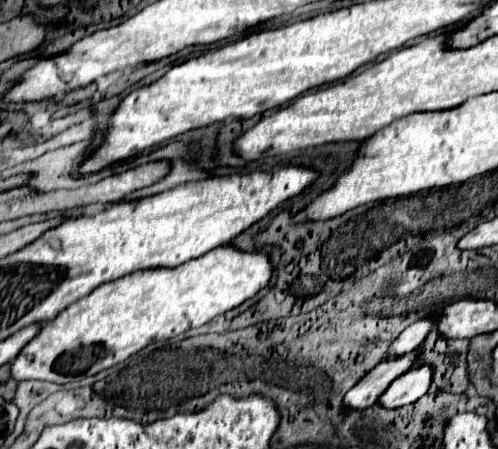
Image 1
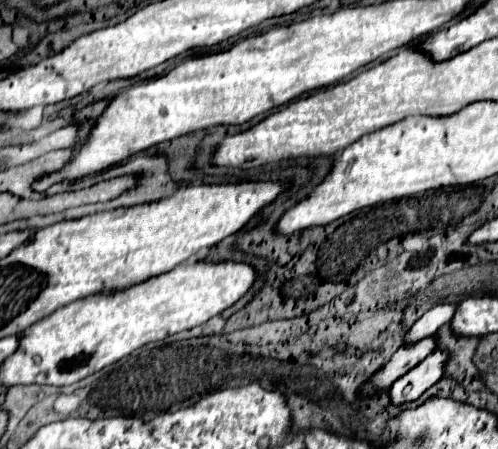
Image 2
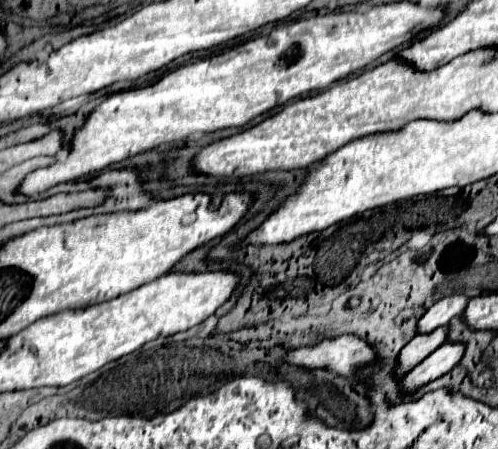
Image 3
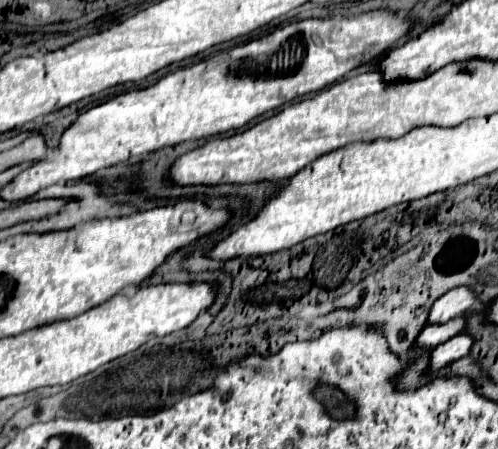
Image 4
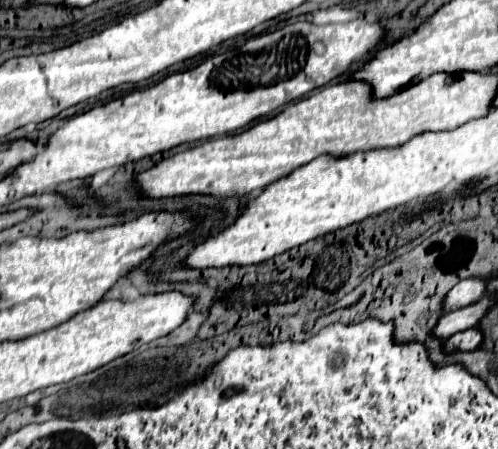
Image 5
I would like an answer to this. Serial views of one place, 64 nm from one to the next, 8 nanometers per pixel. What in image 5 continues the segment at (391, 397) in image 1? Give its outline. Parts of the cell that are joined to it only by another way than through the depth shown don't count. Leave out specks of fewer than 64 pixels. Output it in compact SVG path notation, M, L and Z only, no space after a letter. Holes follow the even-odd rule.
M468 328L464 332L458 332L456 336L448 338L446 352L452 350L476 350L482 344L482 330L480 328Z

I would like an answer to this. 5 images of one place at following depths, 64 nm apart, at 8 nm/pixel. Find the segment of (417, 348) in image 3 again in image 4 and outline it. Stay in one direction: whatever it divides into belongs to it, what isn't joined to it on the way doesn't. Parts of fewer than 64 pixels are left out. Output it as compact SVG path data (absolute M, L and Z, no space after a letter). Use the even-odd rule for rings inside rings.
M466 314L456 316L454 320L448 320L448 322L444 322L444 324L428 324L428 326L420 332L416 344L418 344L418 348L422 348L422 346L436 348L438 344L446 342L448 338L452 338L452 336L464 332L464 328L466 328Z

